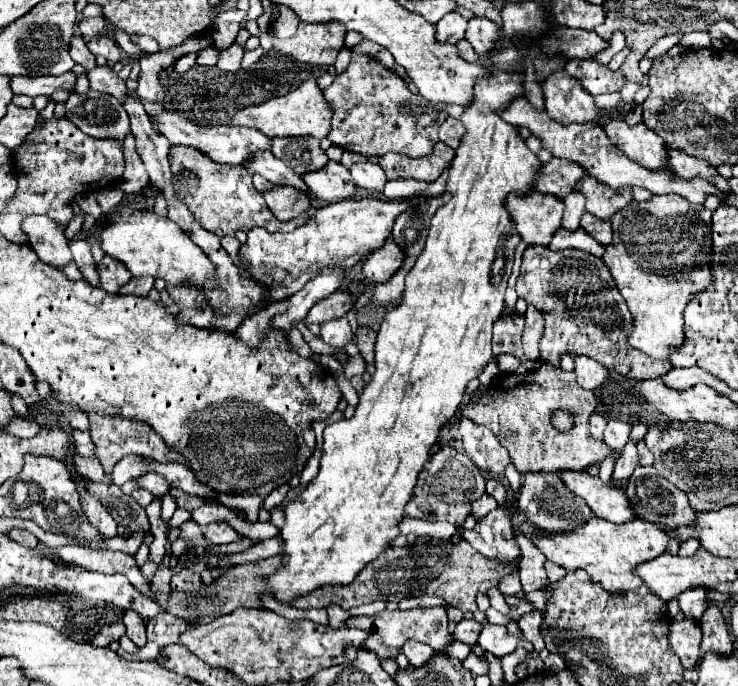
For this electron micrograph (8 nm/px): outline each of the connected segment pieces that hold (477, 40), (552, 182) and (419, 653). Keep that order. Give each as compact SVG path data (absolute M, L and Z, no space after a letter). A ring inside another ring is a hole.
M474 17L472 21L468 21L466 39L472 43L474 51L480 57L484 57L490 51L490 47L494 47L500 41L500 27L486 17Z
M550 159L538 171L534 189L540 193L550 193L564 199L574 189L574 183L584 175L586 171L580 165L574 165L566 159Z
M414 639L406 641L406 645L404 645L404 653L406 653L410 665L414 665L414 667L426 663L426 661L434 655L434 651L432 651L428 645L424 645L424 643L420 643L420 641L414 641Z

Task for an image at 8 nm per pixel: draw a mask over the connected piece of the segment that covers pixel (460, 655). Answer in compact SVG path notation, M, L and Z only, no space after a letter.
M454 641L452 643L452 647L448 649L448 653L446 655L450 655L450 657L456 657L456 659L464 659L464 657L468 657L472 653L472 647L470 645L466 645L466 643L460 643L460 641Z

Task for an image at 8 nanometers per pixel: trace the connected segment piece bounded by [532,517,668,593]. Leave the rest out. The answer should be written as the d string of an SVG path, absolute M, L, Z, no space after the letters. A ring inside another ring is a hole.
M592 517L576 531L548 533L546 537L534 539L532 543L546 555L548 561L564 567L566 571L584 569L590 575L590 581L602 585L602 589L610 593L616 593L638 589L642 585L640 577L634 575L636 565L660 557L668 543L668 535L660 531L654 523L646 521L630 521L624 525L616 525L606 519Z

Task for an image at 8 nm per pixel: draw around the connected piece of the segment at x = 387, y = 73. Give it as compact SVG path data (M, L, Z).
M352 53L352 61L348 69L336 75L332 85L326 87L322 93L326 97L326 103L334 111L332 129L328 133L328 139L346 151L360 153L366 157L382 157L390 151L412 157L412 159L430 155L434 145L438 143L438 129L448 119L446 105L432 105L422 95L414 95L396 73L382 67L374 57L368 57L368 55Z

